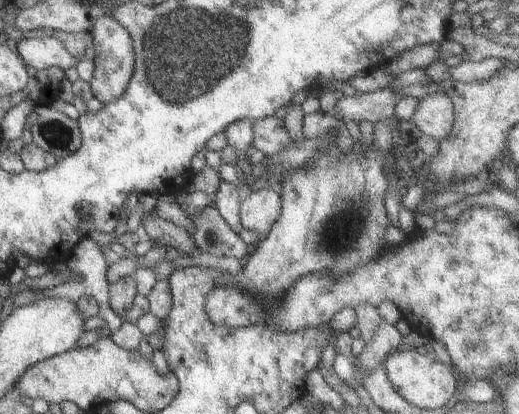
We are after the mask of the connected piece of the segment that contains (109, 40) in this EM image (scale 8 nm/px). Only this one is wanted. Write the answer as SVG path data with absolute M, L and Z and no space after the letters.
M102 16L93 24L91 28L92 48L96 52L95 74L88 82L90 89L88 96L93 96L99 102L111 102L123 96L133 70L135 70L135 56L133 52L133 43L131 35L117 20L113 20L110 16Z

